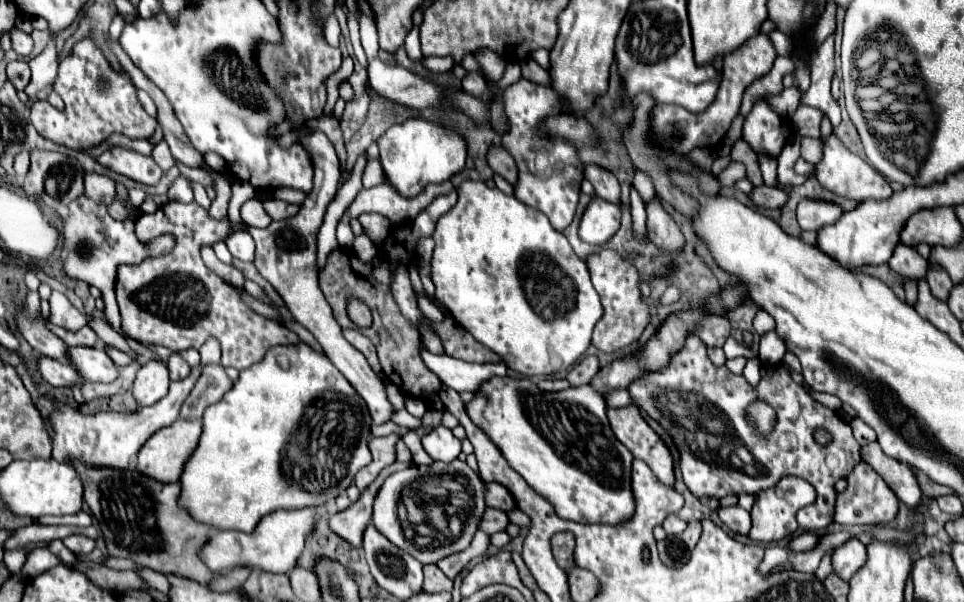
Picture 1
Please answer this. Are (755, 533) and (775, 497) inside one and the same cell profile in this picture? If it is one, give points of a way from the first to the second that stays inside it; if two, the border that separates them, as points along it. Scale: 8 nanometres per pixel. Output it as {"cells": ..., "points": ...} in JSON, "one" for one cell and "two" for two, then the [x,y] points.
{"cells":"one","points":[[766,517]]}

